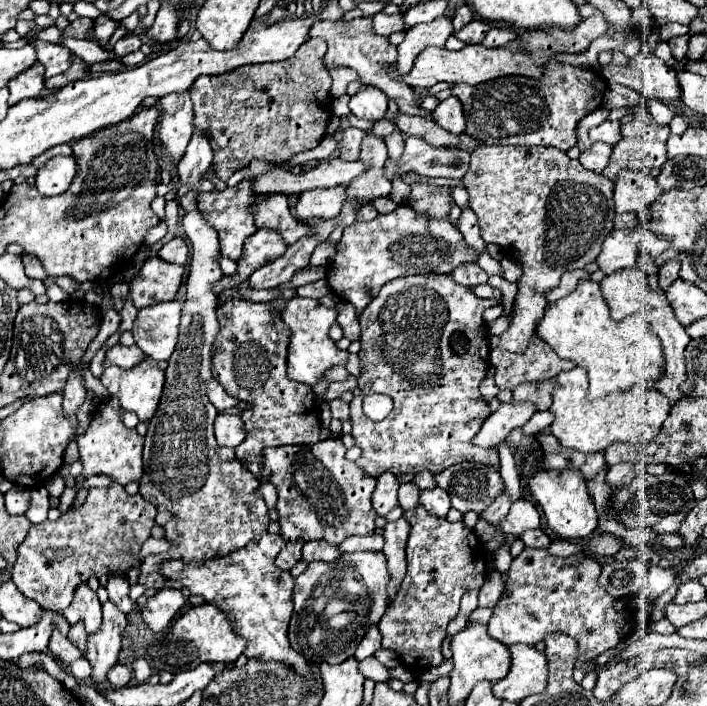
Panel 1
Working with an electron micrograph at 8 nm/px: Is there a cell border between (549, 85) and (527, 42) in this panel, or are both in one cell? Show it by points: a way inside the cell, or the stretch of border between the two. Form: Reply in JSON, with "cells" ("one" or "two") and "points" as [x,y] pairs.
{"cells":"two","points":[[459,83],[477,86],[493,79],[510,76],[523,76],[539,80],[544,77],[546,66],[554,61]]}

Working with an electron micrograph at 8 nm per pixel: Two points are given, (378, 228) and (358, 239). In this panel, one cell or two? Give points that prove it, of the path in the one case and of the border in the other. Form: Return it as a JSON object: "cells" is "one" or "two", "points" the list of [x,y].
{"cells":"one","points":[[369,235]]}

